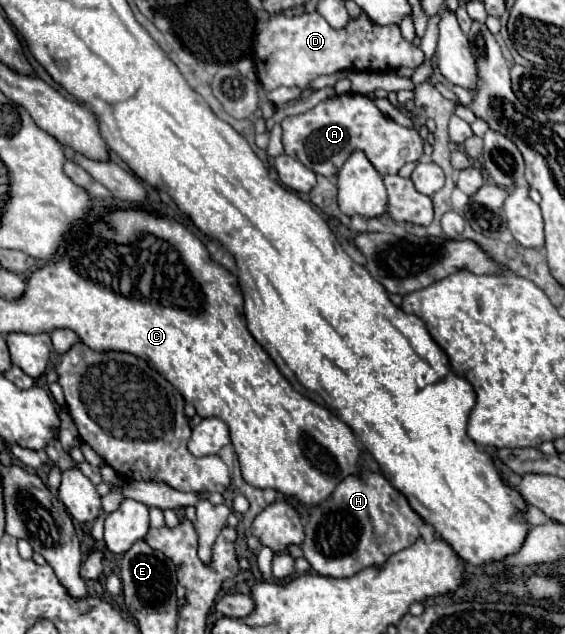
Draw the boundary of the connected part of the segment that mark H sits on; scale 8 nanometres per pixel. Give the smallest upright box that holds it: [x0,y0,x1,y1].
[302,470,424,578]

